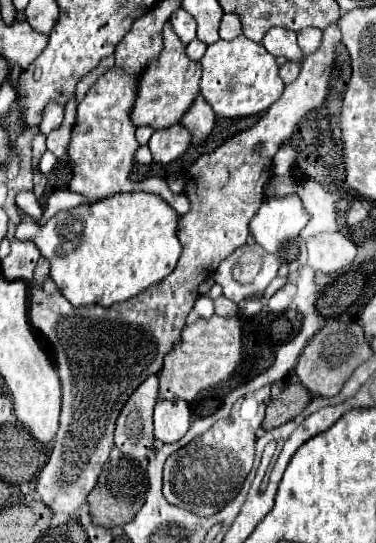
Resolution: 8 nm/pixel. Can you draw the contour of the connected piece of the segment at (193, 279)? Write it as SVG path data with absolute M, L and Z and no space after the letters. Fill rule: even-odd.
M330 24L324 30L322 44L316 52L308 54L302 60L300 76L286 86L282 98L274 102L268 112L248 130L228 138L222 146L218 146L210 154L202 154L188 170L186 184L184 184L184 196L190 200L190 210L180 216L178 220L178 240L182 244L182 256L172 270L170 276L160 280L158 284L152 284L146 292L122 302L114 304L110 308L102 306L80 306L74 308L62 294L58 294L58 288L48 278L44 286L30 284L30 322L34 328L38 328L54 346L56 350L56 366L58 376L62 382L62 414L60 414L60 428L54 440L54 450L50 454L48 464L38 476L36 492L40 500L50 508L52 514L64 514L72 516L82 502L86 502L86 496L98 482L98 474L102 466L108 462L110 450L114 446L114 422L130 398L130 394L150 376L158 374L162 368L164 356L172 350L174 342L178 342L180 332L186 324L186 318L198 298L198 284L206 280L222 260L226 260L236 248L246 244L246 238L250 234L248 224L250 218L258 212L258 206L264 202L264 188L272 178L272 158L278 152L278 148L292 136L296 124L314 108L318 108L328 90L328 80L334 64L334 50L336 44L342 40L338 24ZM262 144L262 148L256 152L254 146Z

